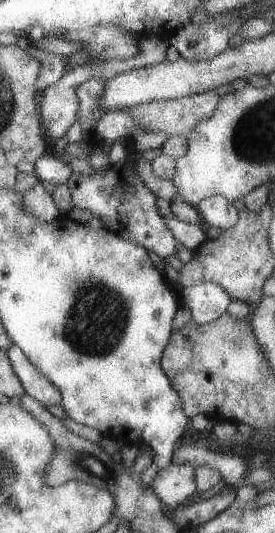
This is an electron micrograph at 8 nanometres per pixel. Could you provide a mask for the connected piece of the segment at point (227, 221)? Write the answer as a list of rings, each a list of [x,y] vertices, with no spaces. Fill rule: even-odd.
[[[211,195],[196,204],[201,222],[208,227],[222,230],[232,227],[238,221],[238,211],[221,195]]]

